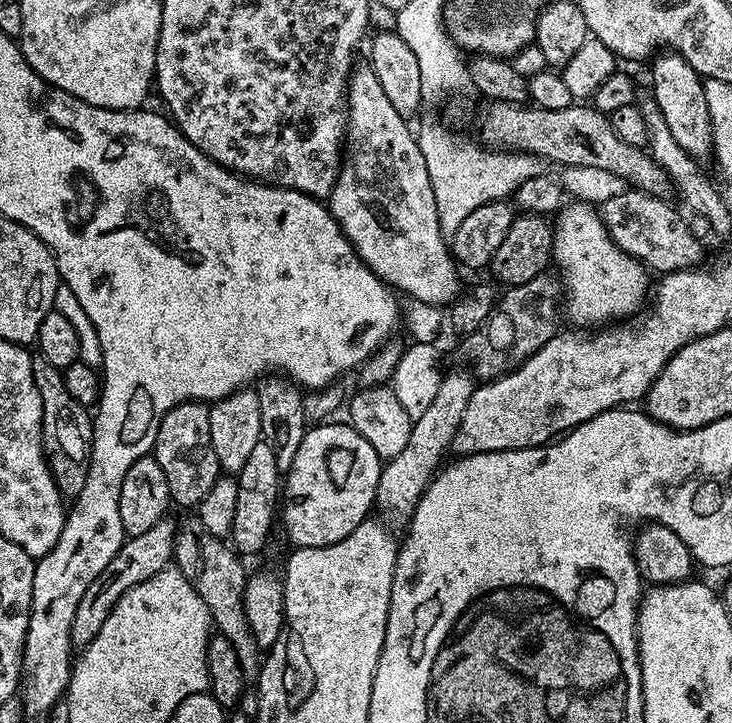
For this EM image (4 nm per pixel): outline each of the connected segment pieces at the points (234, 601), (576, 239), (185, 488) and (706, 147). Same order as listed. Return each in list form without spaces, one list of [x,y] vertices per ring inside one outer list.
[[[192,518],[179,525],[176,533],[175,567],[183,574],[185,580],[192,583],[192,588],[200,595],[201,604],[208,607],[208,614],[215,631],[225,636],[234,646],[234,654],[238,654],[238,662],[242,662],[245,677],[256,678],[260,674],[262,649],[251,633],[243,604],[249,573],[244,572],[241,557],[221,537],[210,534],[206,526],[202,526],[199,518]]]
[[[583,202],[568,203],[559,209],[552,230],[551,263],[560,267],[558,279],[562,285],[563,315],[566,320],[568,316],[572,323],[569,325],[579,326],[584,330],[635,317],[645,307],[650,296],[649,273],[645,265],[613,242],[600,220],[599,211],[593,205]]]
[[[189,402],[171,408],[162,418],[158,426],[158,438],[154,455],[158,466],[162,466],[162,474],[166,474],[166,486],[170,486],[173,505],[181,504],[184,508],[195,509],[210,494],[210,486],[214,486],[222,475],[218,457],[214,455],[214,445],[210,443],[210,414],[209,405],[204,402]]]
[[[664,50],[651,61],[652,64],[652,92],[651,99],[656,101],[658,110],[670,126],[671,134],[686,154],[694,160],[704,162],[713,155],[712,126],[710,109],[706,106],[706,90],[704,80],[677,52]]]

